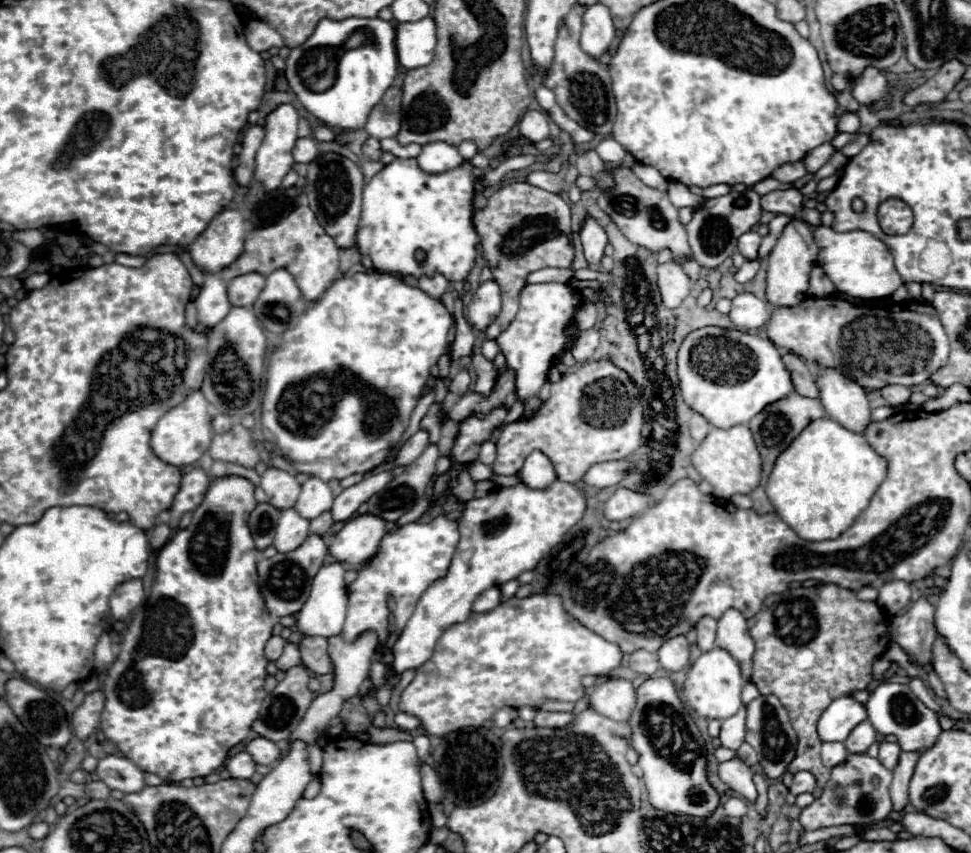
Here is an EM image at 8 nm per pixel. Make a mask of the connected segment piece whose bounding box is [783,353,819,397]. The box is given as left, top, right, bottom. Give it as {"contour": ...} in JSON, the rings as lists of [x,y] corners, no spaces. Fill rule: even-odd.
{"contour":[[[793,353],[783,355],[783,363],[787,365],[787,371],[791,373],[791,381],[797,393],[805,397],[819,397],[817,385],[815,385],[815,373],[805,365],[805,361]]]}

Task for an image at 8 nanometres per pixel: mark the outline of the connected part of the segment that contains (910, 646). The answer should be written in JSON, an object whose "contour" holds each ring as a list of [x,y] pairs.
{"contour":[[[919,597],[907,613],[891,619],[891,639],[911,657],[915,665],[931,663],[931,649],[937,637],[933,613],[935,607],[929,597]]]}

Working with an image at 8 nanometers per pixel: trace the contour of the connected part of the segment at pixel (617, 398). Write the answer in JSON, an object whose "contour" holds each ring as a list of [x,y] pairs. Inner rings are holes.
{"contour":[[[609,361],[585,363],[575,373],[563,375],[559,383],[551,385],[551,397],[541,405],[541,409],[531,419],[519,419],[501,431],[501,437],[497,441],[497,459],[493,463],[493,471],[499,475],[517,473],[525,457],[537,449],[551,459],[551,463],[555,465],[555,473],[561,481],[575,483],[595,463],[629,457],[641,445],[643,407],[639,403],[639,395],[641,389],[635,387],[629,381],[627,373],[617,369],[613,363]]]}

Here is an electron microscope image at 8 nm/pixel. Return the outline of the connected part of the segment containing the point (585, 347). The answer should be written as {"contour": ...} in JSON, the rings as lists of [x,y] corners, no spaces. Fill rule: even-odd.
{"contour":[[[589,329],[589,331],[581,331],[573,335],[573,347],[571,353],[575,357],[575,361],[589,361],[593,357],[593,351],[599,345],[599,331],[597,329]]]}

